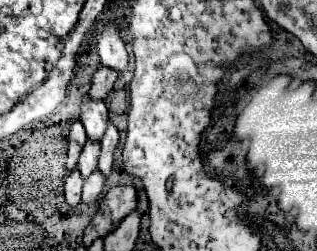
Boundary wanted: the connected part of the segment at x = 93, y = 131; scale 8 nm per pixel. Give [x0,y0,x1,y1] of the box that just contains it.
[80,97,108,143]

